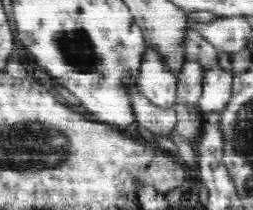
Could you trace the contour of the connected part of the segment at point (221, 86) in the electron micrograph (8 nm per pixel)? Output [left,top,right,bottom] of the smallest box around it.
[196,65,233,115]

